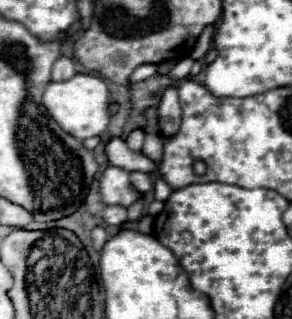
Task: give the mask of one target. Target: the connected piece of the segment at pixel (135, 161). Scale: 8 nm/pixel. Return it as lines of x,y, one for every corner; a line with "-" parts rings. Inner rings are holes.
113,138
109,144
107,144
107,156
109,156
109,162
113,166
119,166
123,170
145,170
147,174
155,172
157,166
145,158
143,154
137,154
133,150
127,148
127,144
121,140
121,138

